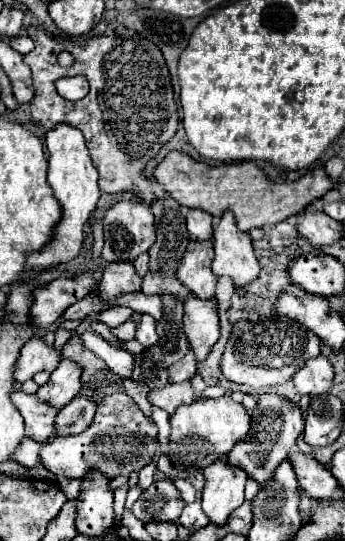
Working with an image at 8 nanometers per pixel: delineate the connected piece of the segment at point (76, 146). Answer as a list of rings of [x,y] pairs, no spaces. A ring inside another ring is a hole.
[[[58,125],[56,129],[46,133],[46,149],[48,149],[48,183],[54,191],[54,199],[60,203],[62,209],[62,217],[60,223],[54,227],[54,233],[50,237],[50,241],[42,247],[42,251],[32,251],[26,255],[26,265],[24,265],[24,273],[32,271],[40,271],[40,269],[54,269],[62,263],[72,261],[80,249],[82,249],[82,233],[84,233],[84,225],[90,219],[90,215],[96,209],[98,197],[100,197],[100,189],[98,189],[98,171],[94,169],[86,143],[84,143],[84,135],[70,127],[70,125]]]

